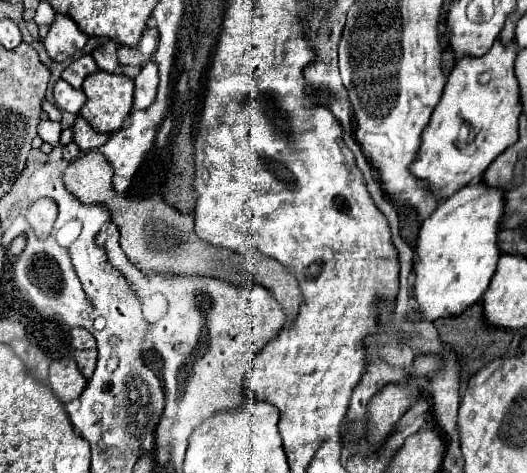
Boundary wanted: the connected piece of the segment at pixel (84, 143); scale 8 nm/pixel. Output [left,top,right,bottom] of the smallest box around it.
[74,116,108,152]

